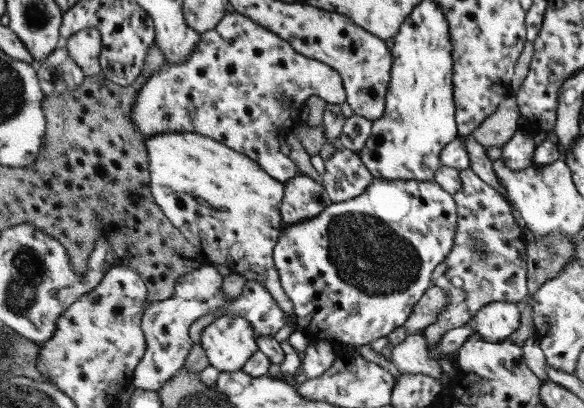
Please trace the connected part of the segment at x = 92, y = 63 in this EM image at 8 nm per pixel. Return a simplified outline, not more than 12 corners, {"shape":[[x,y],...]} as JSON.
{"shape":[[83,28],[63,44],[86,77],[100,74],[101,32]]}

